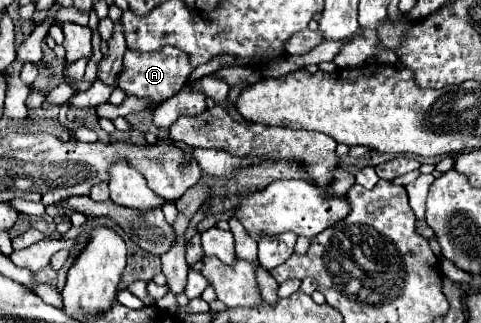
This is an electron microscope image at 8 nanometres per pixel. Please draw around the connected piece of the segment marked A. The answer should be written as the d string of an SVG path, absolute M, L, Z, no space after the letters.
M165 46L161 52L145 54L127 48L123 57L123 74L119 76L119 88L123 88L127 96L147 96L151 98L151 104L159 104L183 88L191 70L193 66L189 64L187 54L173 46Z

